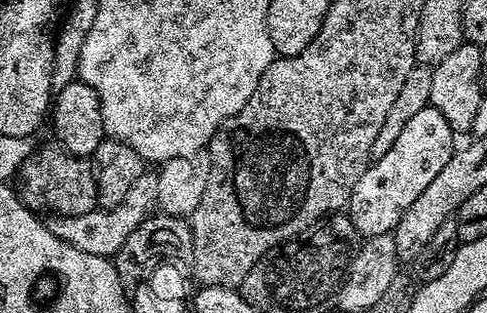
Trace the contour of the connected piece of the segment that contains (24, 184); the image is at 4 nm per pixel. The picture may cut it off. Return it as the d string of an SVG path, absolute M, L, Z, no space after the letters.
M57 143L42 145L28 155L18 170L16 183L22 202L35 211L47 209L47 214L71 217L88 214L98 205L98 179L93 164L87 158L67 153Z

